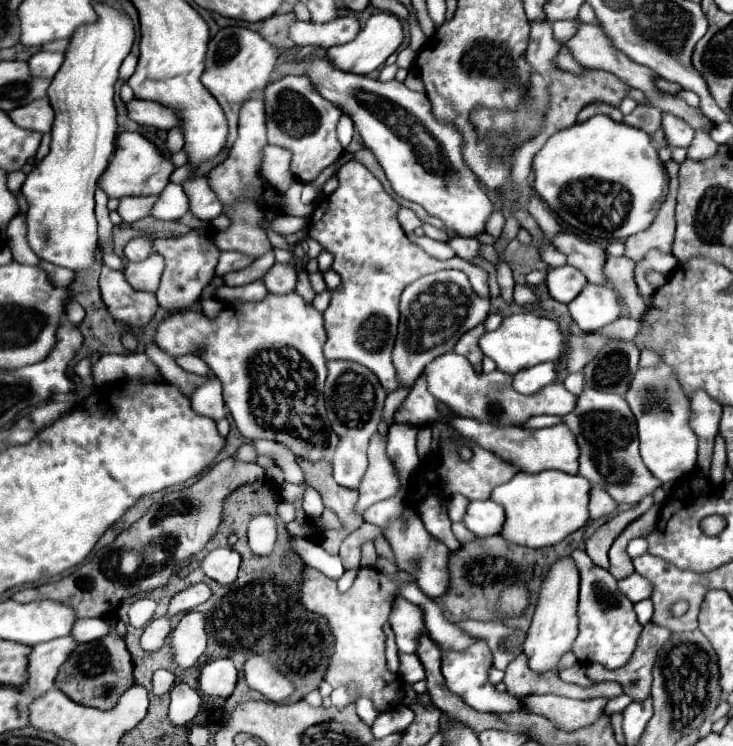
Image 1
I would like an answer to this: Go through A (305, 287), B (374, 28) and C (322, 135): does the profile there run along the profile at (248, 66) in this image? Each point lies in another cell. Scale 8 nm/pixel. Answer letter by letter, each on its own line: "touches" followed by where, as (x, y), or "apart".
A: apart
B: apart
C: touches (266, 86)

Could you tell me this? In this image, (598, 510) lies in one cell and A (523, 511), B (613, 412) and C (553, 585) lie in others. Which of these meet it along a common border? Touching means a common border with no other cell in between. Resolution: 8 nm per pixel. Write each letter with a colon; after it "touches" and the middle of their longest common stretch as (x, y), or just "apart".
A: touches (587, 503)
B: touches (606, 492)
C: apart

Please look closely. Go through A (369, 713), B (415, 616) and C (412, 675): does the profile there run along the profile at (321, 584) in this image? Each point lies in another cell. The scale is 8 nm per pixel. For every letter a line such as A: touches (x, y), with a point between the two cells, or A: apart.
A: touches (370, 700)
B: touches (391, 609)
C: touches (400, 678)

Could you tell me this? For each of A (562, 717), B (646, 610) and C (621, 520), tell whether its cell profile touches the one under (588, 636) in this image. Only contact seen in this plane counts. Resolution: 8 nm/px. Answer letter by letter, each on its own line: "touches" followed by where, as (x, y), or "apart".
A: apart
B: touches (636, 617)
C: touches (592, 560)

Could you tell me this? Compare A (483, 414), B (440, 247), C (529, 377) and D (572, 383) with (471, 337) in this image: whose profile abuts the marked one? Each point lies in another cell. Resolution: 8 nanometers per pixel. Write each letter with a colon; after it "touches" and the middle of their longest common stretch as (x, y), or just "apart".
A: touches (469, 362)
B: apart
C: apart
D: apart

